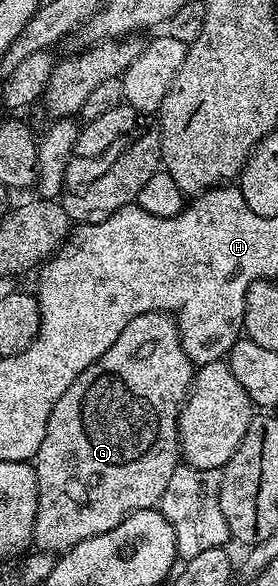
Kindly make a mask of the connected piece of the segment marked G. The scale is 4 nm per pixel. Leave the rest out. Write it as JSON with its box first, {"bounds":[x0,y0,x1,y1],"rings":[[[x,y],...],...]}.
{"bounds":[33,311,195,553],"rings":[[[152,311],[127,321],[123,333],[119,333],[119,337],[115,337],[115,345],[111,345],[111,349],[107,349],[107,353],[103,353],[103,357],[99,357],[90,367],[83,369],[83,373],[79,373],[79,377],[75,377],[75,381],[69,386],[67,393],[63,393],[63,397],[59,397],[59,401],[55,401],[55,409],[51,409],[45,436],[35,456],[37,512],[35,513],[33,543],[36,550],[54,553],[70,551],[72,547],[79,545],[79,541],[87,541],[87,537],[99,537],[99,533],[107,533],[107,529],[115,529],[115,525],[119,525],[119,521],[123,521],[131,513],[148,511],[158,506],[163,497],[163,491],[167,487],[167,481],[171,480],[171,475],[179,466],[177,418],[181,412],[181,406],[185,404],[185,398],[189,395],[189,389],[193,386],[194,374],[195,364],[187,357],[187,353],[183,353],[176,318],[163,311]]]}

